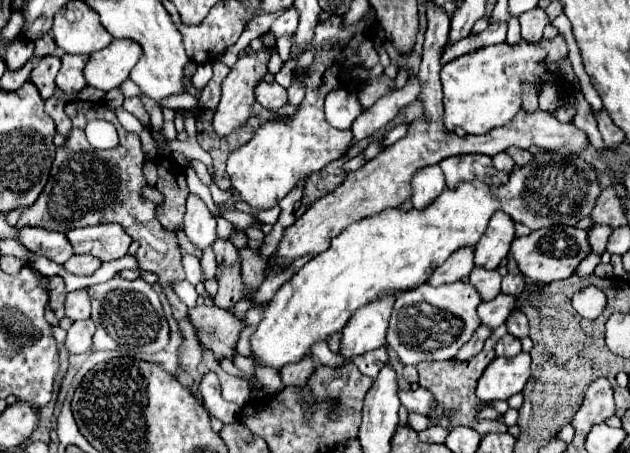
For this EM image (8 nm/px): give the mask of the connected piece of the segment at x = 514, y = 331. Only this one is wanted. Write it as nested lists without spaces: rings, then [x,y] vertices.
[[[516,311],[508,317],[508,333],[522,339],[522,337],[528,337],[528,319],[522,311]]]

